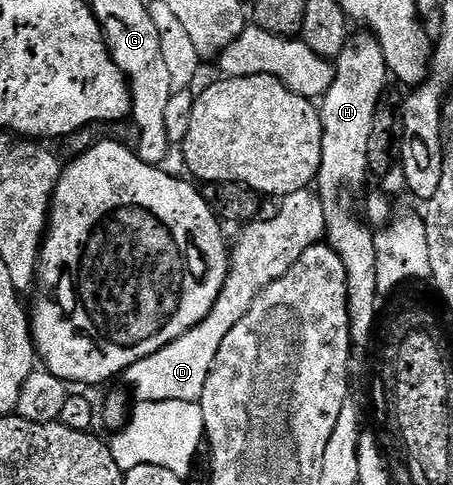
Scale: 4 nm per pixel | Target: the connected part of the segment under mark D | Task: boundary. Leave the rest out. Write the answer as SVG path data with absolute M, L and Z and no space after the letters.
M308 189L298 191L292 195L284 195L280 203L283 204L280 205L279 212L272 219L256 218L240 230L243 232L240 233L239 240L236 243L234 240L233 246L229 251L227 280L209 314L193 329L189 329L184 335L177 337L177 341L165 345L160 351L145 357L141 361L137 361L125 373L128 387L126 390L135 403L156 403L157 401L199 403L203 398L205 381L209 377L209 373L215 364L217 353L221 349L221 341L225 341L225 337L229 337L229 329L233 329L233 325L237 325L237 321L241 321L241 317L245 317L245 313L249 313L255 298L270 283L285 277L285 273L289 273L289 269L293 269L293 265L297 265L297 261L301 261L301 253L305 253L305 249L324 242L327 234L325 209L323 208L323 202L321 202L314 190Z

